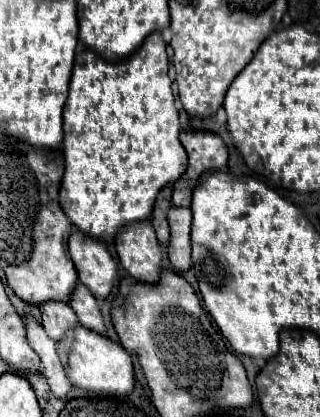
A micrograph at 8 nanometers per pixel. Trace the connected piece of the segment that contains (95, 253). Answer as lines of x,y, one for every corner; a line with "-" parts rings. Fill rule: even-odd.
73,231
69,235
69,255
79,273
79,281
89,287
97,299
105,299
113,289
117,263
101,241

